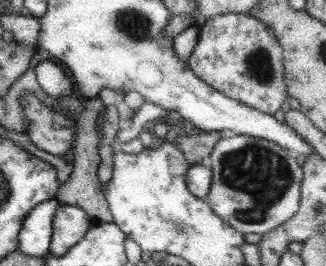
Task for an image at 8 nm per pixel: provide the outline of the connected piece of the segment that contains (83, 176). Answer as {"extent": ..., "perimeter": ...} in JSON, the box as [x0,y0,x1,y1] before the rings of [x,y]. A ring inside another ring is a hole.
{"extent":[54,97,112,223],"perimeter":[[[99,97],[86,99],[84,109],[82,109],[80,115],[74,120],[76,134],[69,156],[73,164],[73,169],[68,175],[68,178],[57,186],[54,199],[60,205],[78,206],[94,223],[112,223],[112,216],[110,215],[106,199],[103,195],[103,184],[96,176],[96,167],[100,162],[100,159],[98,159],[99,134],[96,132],[96,118],[98,118],[98,112],[102,110],[102,107]]]}

